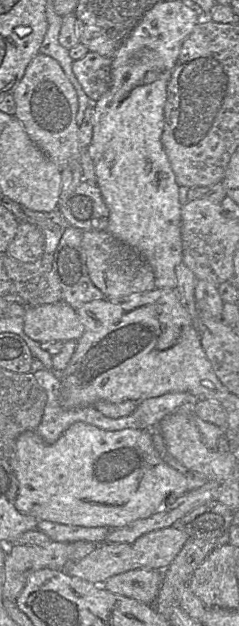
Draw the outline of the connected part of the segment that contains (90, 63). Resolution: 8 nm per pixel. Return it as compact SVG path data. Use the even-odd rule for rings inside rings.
M88 51L83 58L74 60L72 70L90 100L97 101L111 86L112 59L101 56L96 52Z

